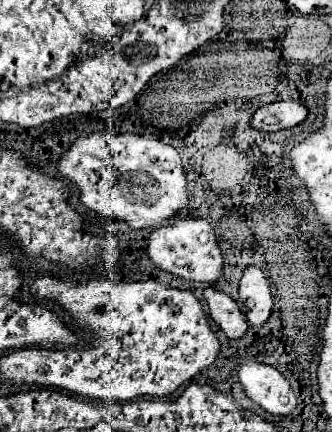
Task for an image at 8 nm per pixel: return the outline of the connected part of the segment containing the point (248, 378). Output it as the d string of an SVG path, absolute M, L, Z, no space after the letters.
M245 359L235 367L235 371L247 397L265 411L273 415L289 415L295 409L297 399L289 387L289 381L273 365Z

